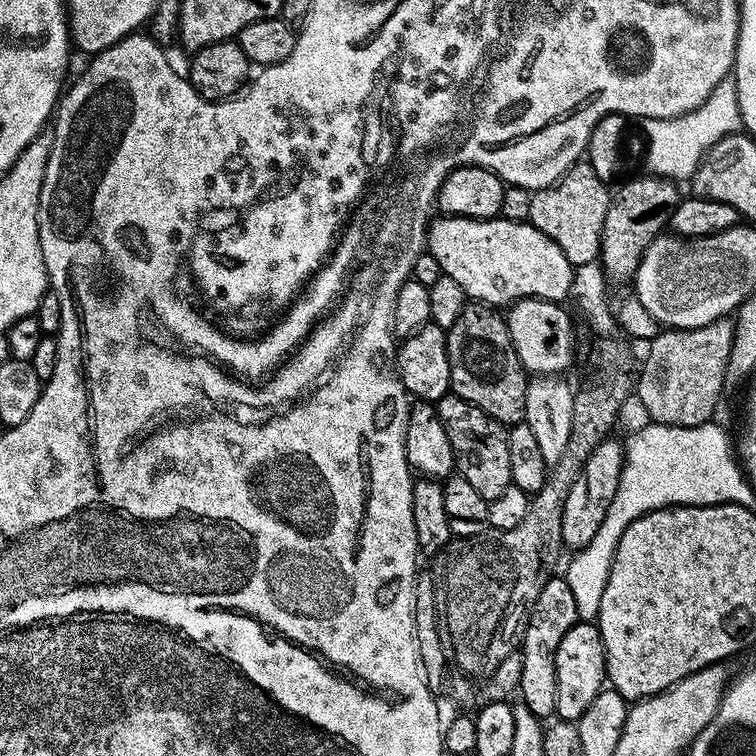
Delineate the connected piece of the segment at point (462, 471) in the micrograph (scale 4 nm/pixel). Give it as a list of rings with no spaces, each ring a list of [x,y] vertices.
[[[455,394],[435,401],[435,406],[438,418],[442,418],[442,426],[446,426],[446,438],[450,438],[450,446],[454,450],[458,475],[466,478],[466,482],[470,482],[470,486],[489,501],[498,498],[502,490],[512,487],[508,428]]]

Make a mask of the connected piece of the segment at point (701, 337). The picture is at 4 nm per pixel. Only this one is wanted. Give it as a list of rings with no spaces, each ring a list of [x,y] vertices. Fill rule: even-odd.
[[[731,319],[715,320],[706,326],[697,328],[668,328],[657,331],[647,345],[648,353],[644,356],[644,365],[639,365],[638,375],[634,380],[634,396],[640,399],[647,419],[653,424],[666,426],[698,426],[713,419],[716,407],[720,404],[720,395],[726,392],[726,362],[730,362],[730,342],[734,324]]]

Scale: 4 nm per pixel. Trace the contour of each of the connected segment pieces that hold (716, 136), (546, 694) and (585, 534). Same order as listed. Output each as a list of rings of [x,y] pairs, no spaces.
[[[729,78],[718,82],[706,102],[686,114],[672,120],[644,120],[642,126],[648,135],[647,171],[653,176],[667,176],[669,180],[677,182],[687,181],[717,142],[741,131],[736,81]]]
[[[553,575],[542,586],[538,602],[528,619],[524,639],[518,649],[520,656],[520,696],[519,699],[535,716],[552,718],[556,716],[556,697],[558,695],[558,678],[554,674],[554,654],[558,654],[558,642],[578,623],[574,594],[570,591],[567,579],[563,575]]]
[[[616,438],[603,440],[586,458],[586,466],[574,478],[574,486],[570,486],[570,494],[566,494],[566,506],[562,506],[562,538],[565,549],[579,550],[585,548],[598,534],[602,521],[606,518],[606,510],[610,510],[610,502],[614,502],[614,494],[618,494],[618,482],[624,469],[625,445]]]

